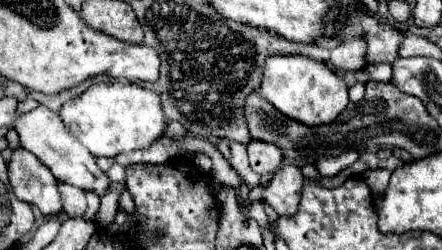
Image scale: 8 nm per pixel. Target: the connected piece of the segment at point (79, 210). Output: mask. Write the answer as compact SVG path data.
M58 182L58 192L62 198L62 208L68 216L84 216L86 212L86 194L80 188L74 188L66 182Z

